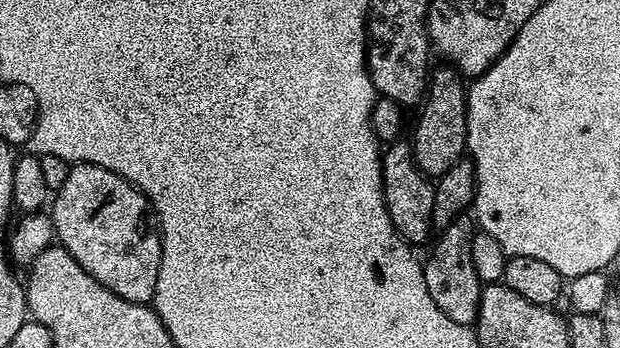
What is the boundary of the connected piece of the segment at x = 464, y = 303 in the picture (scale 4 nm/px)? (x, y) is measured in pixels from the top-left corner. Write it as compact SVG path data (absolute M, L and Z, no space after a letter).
M454 219L446 229L437 233L433 241L434 249L430 257L425 257L422 269L424 282L428 282L428 294L432 294L432 302L436 302L436 306L444 310L452 322L473 325L478 319L480 294L484 285L476 274L476 266L472 266L472 238L476 224L473 219L464 219Z

